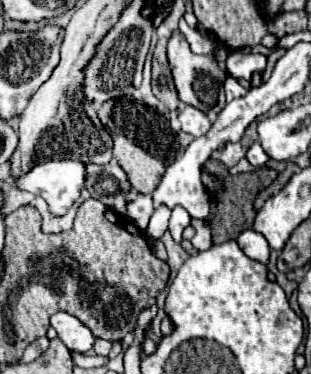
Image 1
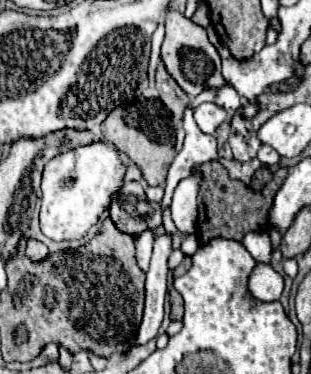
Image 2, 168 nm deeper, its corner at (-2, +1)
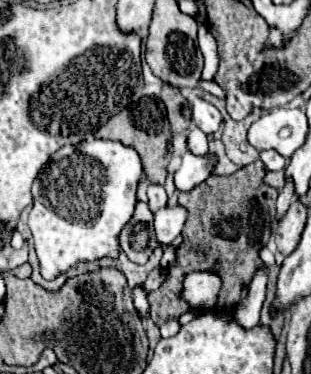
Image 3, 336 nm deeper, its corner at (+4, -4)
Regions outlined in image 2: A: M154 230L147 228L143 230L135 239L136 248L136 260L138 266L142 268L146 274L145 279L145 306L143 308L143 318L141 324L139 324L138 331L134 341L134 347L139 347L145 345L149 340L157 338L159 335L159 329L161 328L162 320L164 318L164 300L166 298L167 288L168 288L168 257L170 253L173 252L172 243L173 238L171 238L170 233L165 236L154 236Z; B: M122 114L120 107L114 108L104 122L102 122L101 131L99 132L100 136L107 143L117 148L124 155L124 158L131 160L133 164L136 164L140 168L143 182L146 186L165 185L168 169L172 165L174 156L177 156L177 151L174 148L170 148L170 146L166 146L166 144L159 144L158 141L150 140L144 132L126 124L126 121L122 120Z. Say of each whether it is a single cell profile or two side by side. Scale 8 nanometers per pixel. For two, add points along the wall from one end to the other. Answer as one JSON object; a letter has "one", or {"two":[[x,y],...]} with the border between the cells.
{"A":{"two":[[157,237],[153,243],[145,273]]},"B":"one"}

